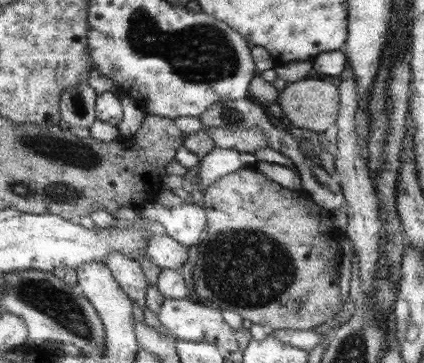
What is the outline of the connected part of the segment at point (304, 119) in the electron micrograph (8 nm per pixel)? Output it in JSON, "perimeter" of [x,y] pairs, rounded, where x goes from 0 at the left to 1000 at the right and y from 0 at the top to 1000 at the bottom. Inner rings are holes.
{"perimeter":[[[726,212],[712,223],[682,226],[682,234],[658,253],[651,284],[663,292],[667,311],[696,350],[731,355],[748,366],[767,366],[785,350],[802,300],[802,267],[795,267],[795,240],[776,229],[774,215]]]}

